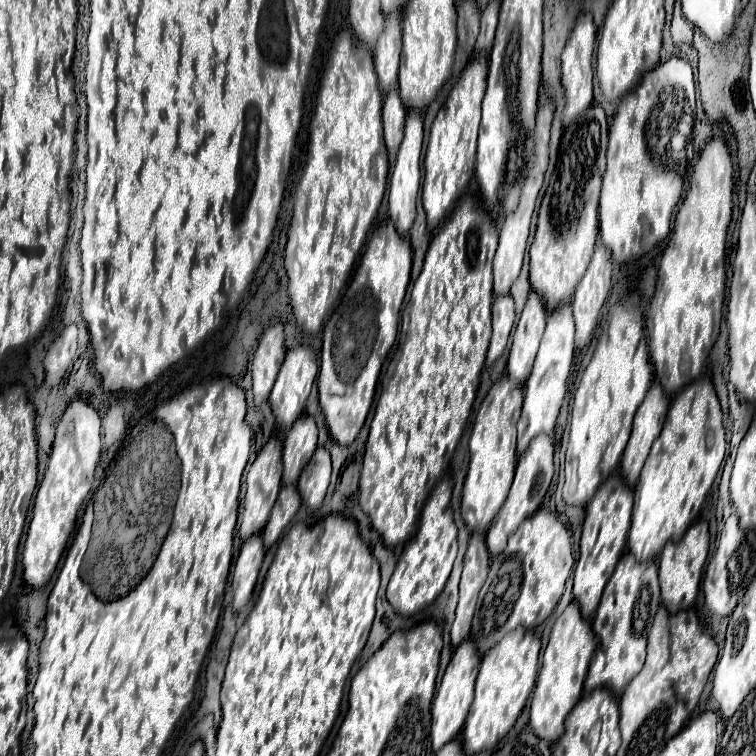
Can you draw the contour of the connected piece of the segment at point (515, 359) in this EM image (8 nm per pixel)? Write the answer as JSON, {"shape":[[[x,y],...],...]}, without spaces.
{"shape":[[[530,292],[524,312],[520,316],[520,322],[512,336],[512,348],[510,348],[508,366],[506,366],[508,378],[516,380],[520,386],[524,386],[526,378],[530,376],[544,328],[546,328],[544,302],[536,292]]]}

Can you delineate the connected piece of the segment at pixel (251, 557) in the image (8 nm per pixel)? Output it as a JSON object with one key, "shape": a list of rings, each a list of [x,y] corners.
{"shape":[[[254,534],[252,538],[248,538],[240,550],[240,556],[236,560],[234,566],[234,574],[232,574],[232,592],[234,592],[234,600],[232,600],[232,608],[234,612],[238,612],[242,606],[248,604],[252,590],[256,586],[258,580],[258,572],[264,560],[264,544],[262,544],[262,536]]]}

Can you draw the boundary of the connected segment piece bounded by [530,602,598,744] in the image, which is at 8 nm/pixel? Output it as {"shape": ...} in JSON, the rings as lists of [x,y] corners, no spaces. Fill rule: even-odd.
{"shape":[[[572,602],[552,628],[550,642],[542,658],[542,668],[538,672],[536,688],[532,692],[530,728],[534,730],[538,738],[554,744],[564,734],[564,720],[582,696],[584,678],[586,678],[590,660],[596,652],[596,646],[598,646],[598,640],[596,640],[596,634],[592,632],[592,626],[580,616],[578,604]]]}

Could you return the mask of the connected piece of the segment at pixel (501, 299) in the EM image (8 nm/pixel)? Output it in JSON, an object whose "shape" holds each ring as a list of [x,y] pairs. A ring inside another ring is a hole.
{"shape":[[[498,296],[492,304],[492,320],[494,320],[494,332],[486,356],[486,366],[492,366],[504,352],[508,344],[510,330],[514,326],[514,300],[512,296]]]}

